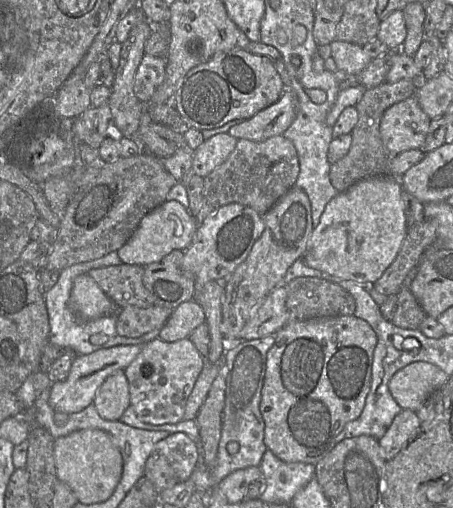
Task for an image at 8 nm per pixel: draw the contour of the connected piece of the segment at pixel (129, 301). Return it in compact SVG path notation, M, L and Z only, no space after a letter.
M121 263L92 269L87 274L118 308L126 306L148 308L154 305L154 300L142 281L144 267Z

